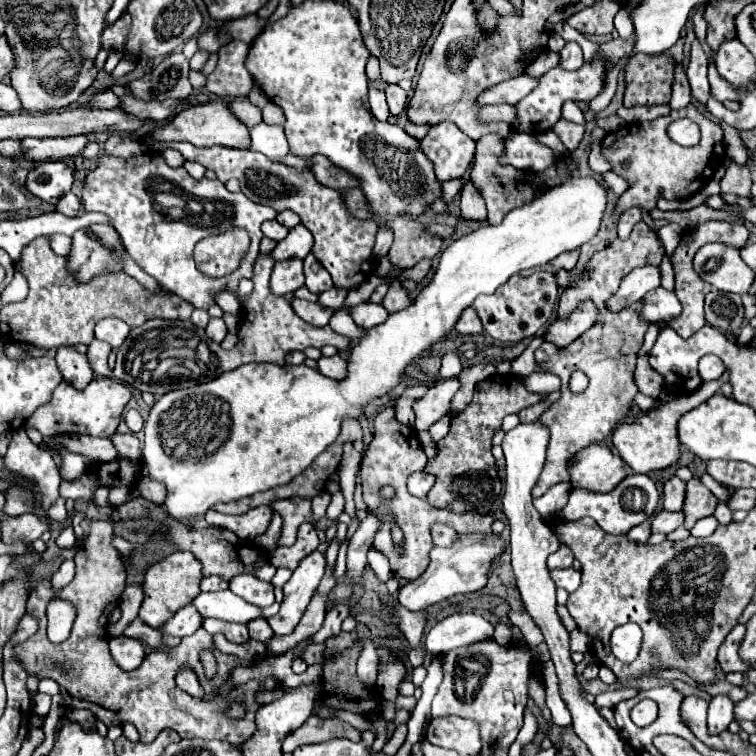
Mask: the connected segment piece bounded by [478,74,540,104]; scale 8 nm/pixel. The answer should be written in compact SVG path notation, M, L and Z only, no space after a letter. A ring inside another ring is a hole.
M522 74L522 76L516 76L512 80L506 80L498 86L492 86L488 88L480 98L478 102L480 104L516 104L520 102L524 96L528 96L536 84L540 82L540 78L534 78L534 76L528 76L528 74Z

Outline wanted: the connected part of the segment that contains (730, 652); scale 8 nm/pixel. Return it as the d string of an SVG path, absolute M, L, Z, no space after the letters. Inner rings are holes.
M736 624L736 628L732 628L732 632L722 642L722 646L718 650L718 664L720 664L722 672L746 672L750 668L738 656L738 646L740 646L740 640L742 640L744 632L746 632L746 626Z

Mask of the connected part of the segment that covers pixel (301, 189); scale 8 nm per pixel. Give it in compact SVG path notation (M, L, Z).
M146 138L146 144L154 144L158 148L172 146L178 152L184 154L186 160L194 160L202 164L204 168L210 168L216 172L220 182L228 182L230 178L236 178L240 182L242 192L258 202L268 204L274 210L294 210L302 224L314 234L314 250L312 254L322 262L322 266L330 272L336 288L352 290L356 288L366 276L372 274L374 260L372 260L372 248L374 248L374 236L378 232L378 224L372 220L358 220L348 214L342 202L342 192L334 188L322 186L312 170L308 168L292 168L280 162L274 162L266 158L260 152L250 150L232 150L226 146L212 146L212 148L198 148L190 142L156 142L152 138Z

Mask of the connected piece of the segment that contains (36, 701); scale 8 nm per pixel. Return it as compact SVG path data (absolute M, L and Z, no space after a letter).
M38 692L38 694L32 698L32 708L34 708L34 712L38 712L38 714L48 714L50 704L52 704L52 698L50 698L48 694Z

